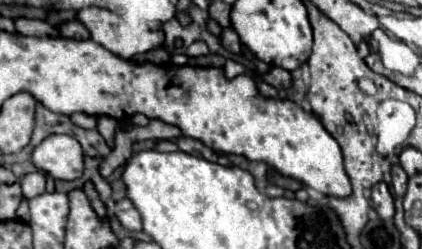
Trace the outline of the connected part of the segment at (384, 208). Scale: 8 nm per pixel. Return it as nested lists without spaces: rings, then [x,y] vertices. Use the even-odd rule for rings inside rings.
[[[376,183],[372,187],[372,205],[380,219],[392,219],[394,217],[394,199],[390,193],[390,187],[386,183]]]

